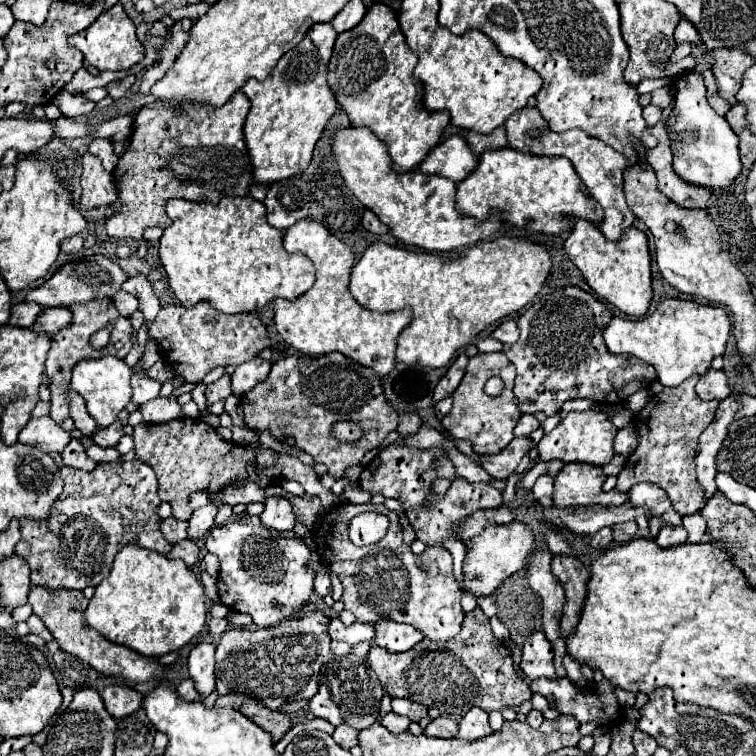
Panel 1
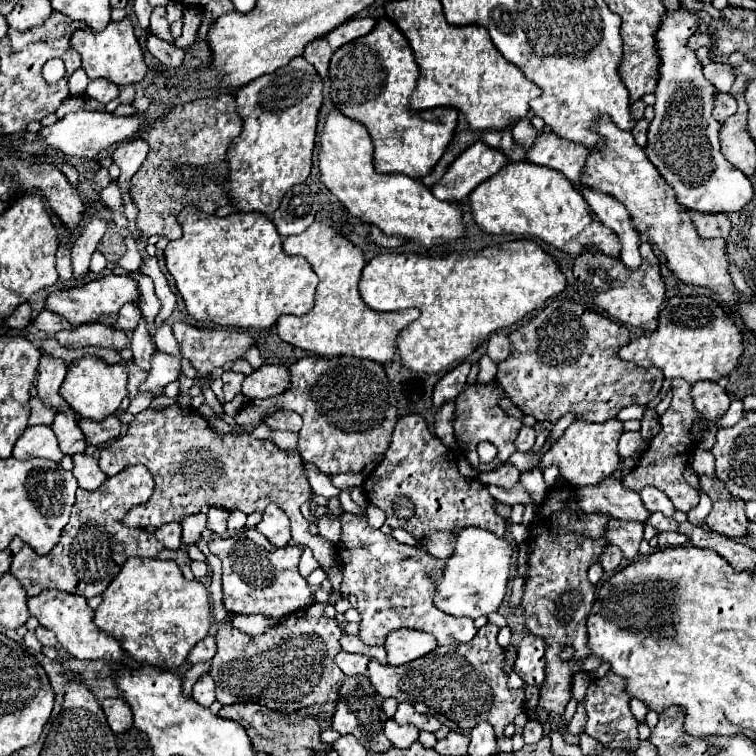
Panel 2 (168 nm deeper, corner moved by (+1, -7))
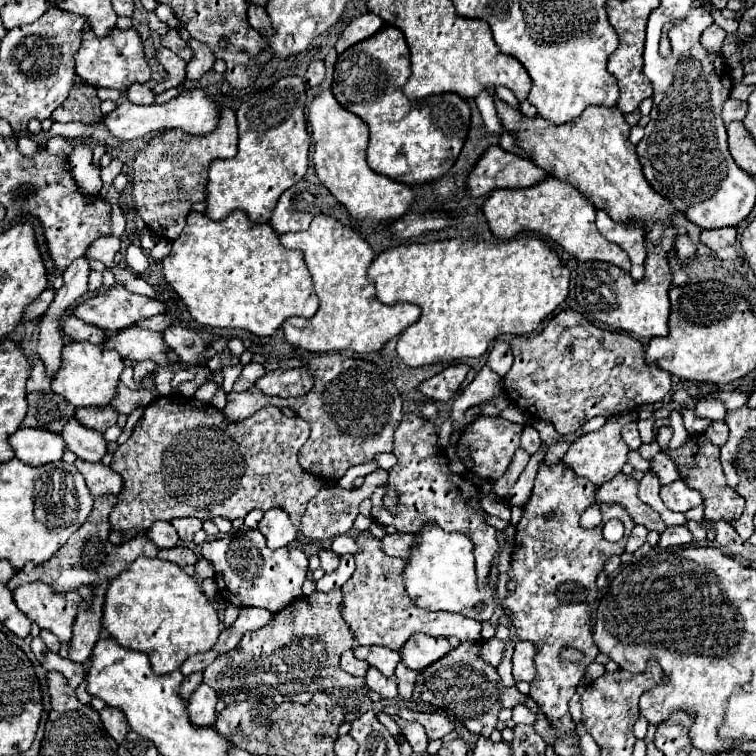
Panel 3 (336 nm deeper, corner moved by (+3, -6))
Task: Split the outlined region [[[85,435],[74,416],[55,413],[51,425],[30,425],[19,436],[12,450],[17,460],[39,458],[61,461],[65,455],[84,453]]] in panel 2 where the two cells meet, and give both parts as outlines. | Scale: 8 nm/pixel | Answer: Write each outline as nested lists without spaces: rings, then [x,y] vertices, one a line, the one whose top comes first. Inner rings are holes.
[[[55,413],[50,427],[57,437],[61,452],[66,455],[84,453],[87,447],[85,435],[74,416]]]
[[[30,425],[19,436],[12,450],[12,457],[17,460],[39,458],[58,463],[65,455],[50,425]]]

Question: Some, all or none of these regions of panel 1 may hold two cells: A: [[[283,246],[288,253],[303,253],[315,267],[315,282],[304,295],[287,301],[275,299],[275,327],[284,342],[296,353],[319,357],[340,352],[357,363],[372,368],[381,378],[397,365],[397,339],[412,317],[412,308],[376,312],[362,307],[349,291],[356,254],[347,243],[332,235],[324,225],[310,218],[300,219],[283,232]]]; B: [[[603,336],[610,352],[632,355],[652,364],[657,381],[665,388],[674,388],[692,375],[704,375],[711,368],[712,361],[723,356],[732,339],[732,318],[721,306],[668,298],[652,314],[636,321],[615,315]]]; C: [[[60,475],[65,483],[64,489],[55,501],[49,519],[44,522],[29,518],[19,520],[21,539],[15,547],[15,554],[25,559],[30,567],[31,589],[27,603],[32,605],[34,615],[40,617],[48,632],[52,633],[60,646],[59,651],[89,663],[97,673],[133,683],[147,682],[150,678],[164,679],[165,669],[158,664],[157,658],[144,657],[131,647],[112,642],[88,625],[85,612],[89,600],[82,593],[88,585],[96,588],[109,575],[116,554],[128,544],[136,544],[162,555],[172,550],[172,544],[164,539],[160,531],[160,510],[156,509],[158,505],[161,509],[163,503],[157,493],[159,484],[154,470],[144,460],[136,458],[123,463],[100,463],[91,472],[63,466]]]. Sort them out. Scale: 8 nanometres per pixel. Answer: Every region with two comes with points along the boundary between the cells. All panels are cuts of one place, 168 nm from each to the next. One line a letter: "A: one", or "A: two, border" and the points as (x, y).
A: one
B: one
C: two, border (31, 584), (48, 586), (50, 588), (81, 590)

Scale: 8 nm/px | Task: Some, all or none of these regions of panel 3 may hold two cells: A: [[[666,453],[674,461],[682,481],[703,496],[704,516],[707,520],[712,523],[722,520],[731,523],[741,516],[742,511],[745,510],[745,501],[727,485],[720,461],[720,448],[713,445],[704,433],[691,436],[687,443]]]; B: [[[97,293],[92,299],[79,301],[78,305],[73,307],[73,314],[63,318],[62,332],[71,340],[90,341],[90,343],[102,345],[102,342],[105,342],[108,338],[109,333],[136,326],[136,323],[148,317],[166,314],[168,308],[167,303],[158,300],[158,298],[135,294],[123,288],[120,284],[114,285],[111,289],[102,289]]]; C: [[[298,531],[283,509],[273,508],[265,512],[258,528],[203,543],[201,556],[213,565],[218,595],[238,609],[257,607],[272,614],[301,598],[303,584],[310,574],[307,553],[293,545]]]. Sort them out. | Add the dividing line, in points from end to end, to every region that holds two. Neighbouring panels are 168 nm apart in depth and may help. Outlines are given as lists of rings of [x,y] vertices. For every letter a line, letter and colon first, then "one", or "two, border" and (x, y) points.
A: one
B: two, border (72, 314), (90, 324), (103, 328), (108, 333)
C: two, border (258, 528), (270, 549), (292, 544)

